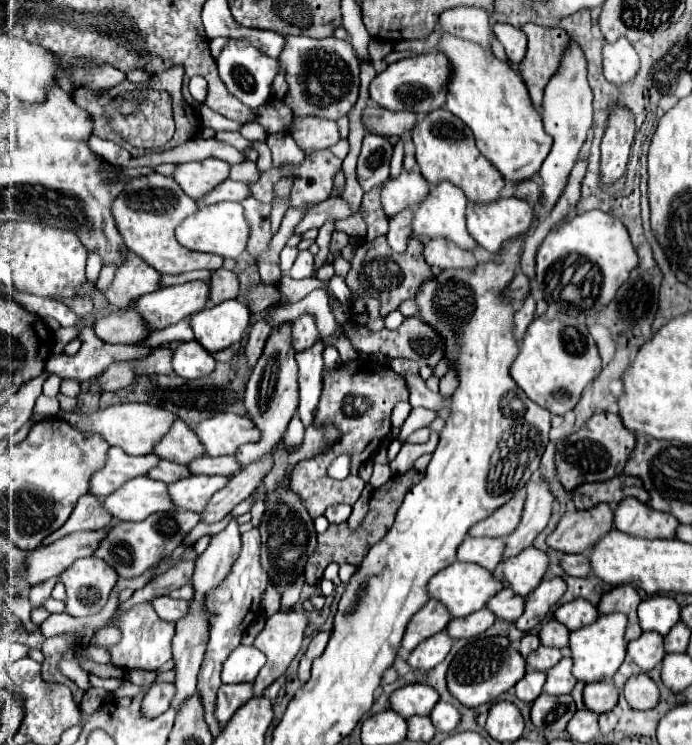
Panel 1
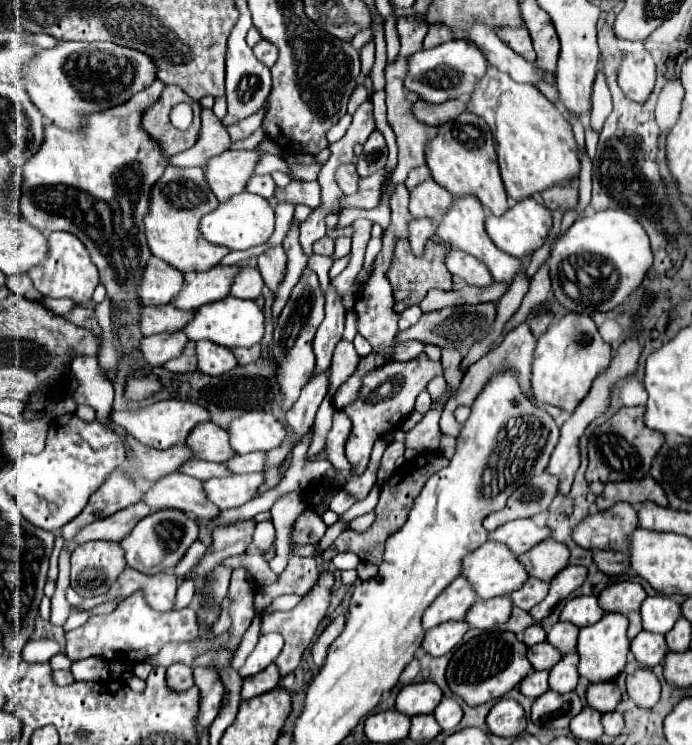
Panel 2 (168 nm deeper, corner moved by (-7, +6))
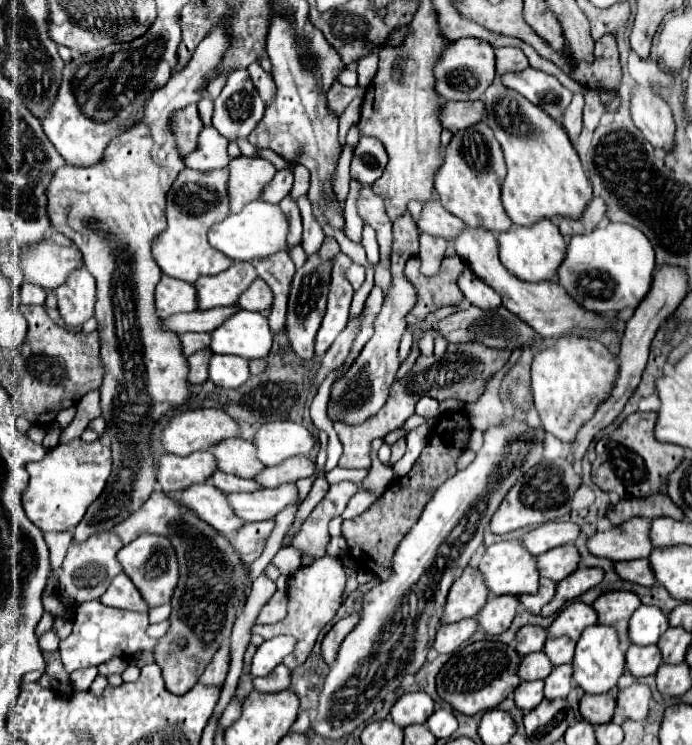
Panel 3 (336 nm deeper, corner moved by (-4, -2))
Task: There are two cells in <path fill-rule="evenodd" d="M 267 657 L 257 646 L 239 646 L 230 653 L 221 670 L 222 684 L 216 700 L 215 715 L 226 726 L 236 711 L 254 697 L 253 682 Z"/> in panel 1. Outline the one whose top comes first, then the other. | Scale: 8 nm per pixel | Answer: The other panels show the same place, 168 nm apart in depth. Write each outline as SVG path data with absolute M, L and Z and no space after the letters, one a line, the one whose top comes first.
M239 644L222 667L222 684L254 682L265 662L267 657L257 646Z
M253 682L221 684L217 693L215 715L222 726L226 726L236 711L254 697Z

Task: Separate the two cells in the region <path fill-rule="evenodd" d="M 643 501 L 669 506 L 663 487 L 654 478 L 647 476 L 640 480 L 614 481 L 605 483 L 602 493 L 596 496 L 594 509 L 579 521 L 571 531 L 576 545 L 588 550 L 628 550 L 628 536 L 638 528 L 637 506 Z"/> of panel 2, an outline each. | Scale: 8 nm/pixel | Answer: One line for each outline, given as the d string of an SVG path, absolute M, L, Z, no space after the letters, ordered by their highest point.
M647 476L640 480L614 481L605 483L602 493L596 496L594 509L608 510L618 502L640 506L643 501L653 501L656 505L669 506L663 487L654 478Z
M618 502L608 510L592 510L571 531L576 545L588 550L628 550L628 536L638 528L637 506Z

